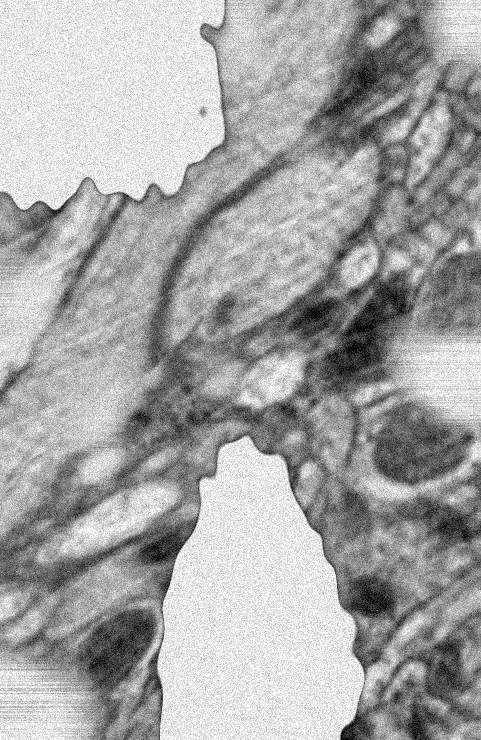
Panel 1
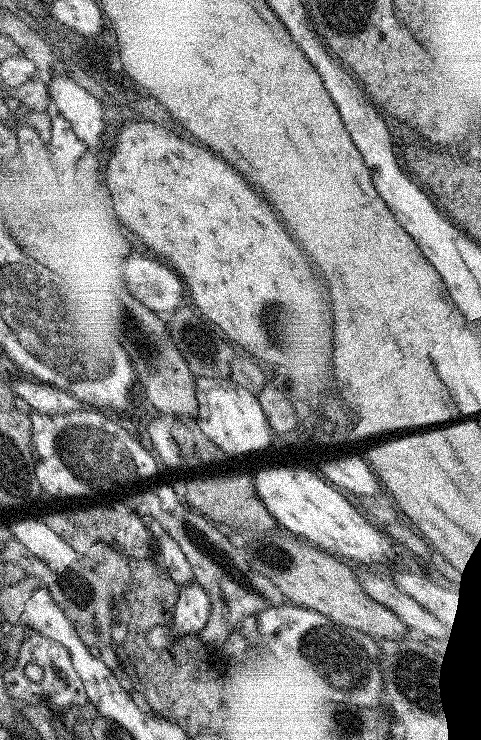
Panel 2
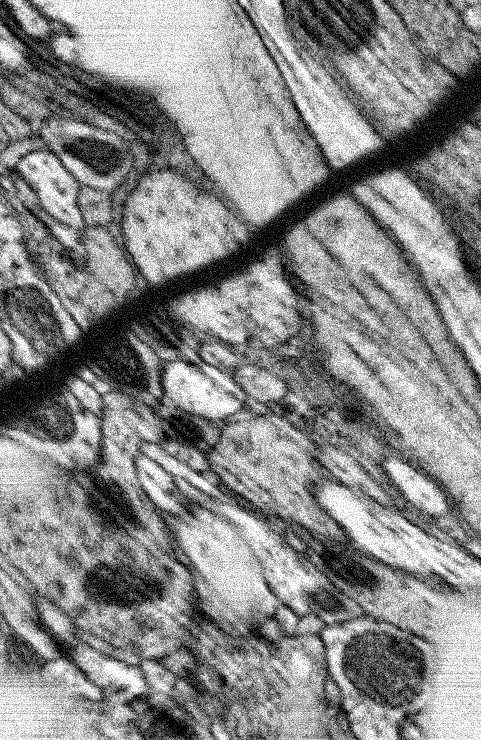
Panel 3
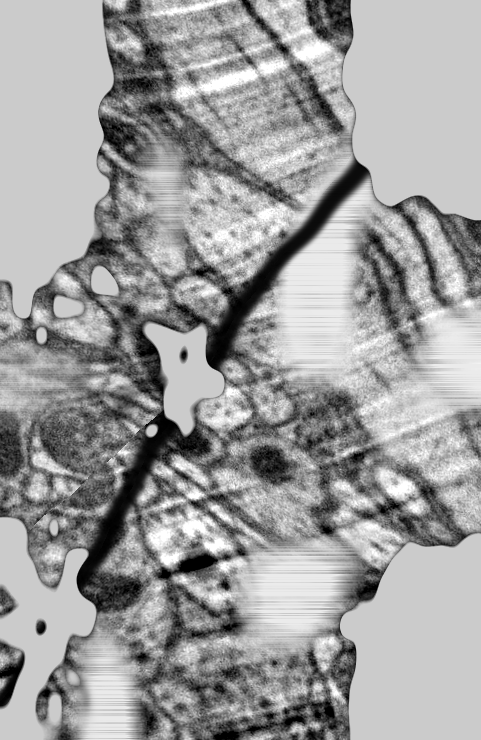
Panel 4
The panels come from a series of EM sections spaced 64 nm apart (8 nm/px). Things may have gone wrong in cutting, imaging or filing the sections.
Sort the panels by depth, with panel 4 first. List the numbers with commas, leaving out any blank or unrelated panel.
4, 3, 1, 2

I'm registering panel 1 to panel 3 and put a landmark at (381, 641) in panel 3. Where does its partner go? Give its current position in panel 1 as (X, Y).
(114, 626)

